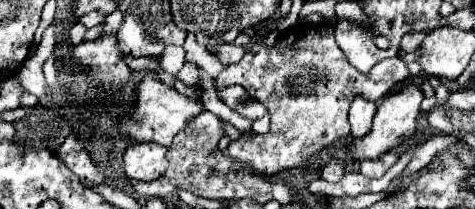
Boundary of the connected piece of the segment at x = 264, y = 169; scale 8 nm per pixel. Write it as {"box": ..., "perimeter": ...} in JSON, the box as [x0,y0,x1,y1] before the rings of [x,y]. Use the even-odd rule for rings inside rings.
{"box":[216,27,408,177],"perimeter":[[[300,27],[296,33],[290,31],[288,35],[280,37],[272,49],[266,49],[260,43],[254,44],[238,63],[224,67],[216,79],[216,85],[242,85],[250,97],[260,101],[270,111],[270,129],[266,135],[256,135],[254,131],[242,133],[238,141],[230,143],[228,155],[234,161],[250,165],[254,173],[264,177],[298,167],[314,153],[350,135],[348,107],[354,95],[378,101],[392,91],[394,83],[398,85],[408,77],[408,65],[400,57],[374,65],[370,73],[356,71],[346,61],[332,29],[324,27],[320,29],[320,35],[310,27]],[[294,45],[296,49],[288,49]]]}

